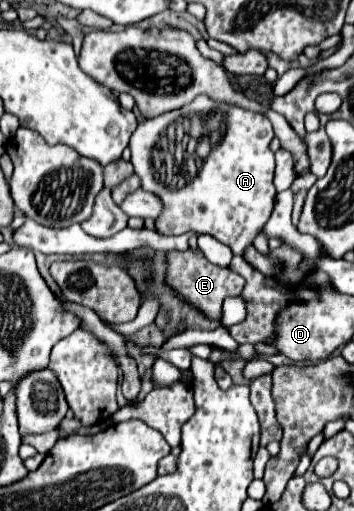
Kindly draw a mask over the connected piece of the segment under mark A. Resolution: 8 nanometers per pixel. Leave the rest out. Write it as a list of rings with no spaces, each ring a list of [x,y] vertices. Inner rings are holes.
[[[205,95],[196,97],[192,103],[178,110],[143,120],[133,132],[129,148],[131,148],[131,164],[135,168],[135,174],[141,178],[141,188],[155,194],[163,202],[163,212],[155,220],[155,230],[163,236],[179,236],[185,232],[195,232],[197,236],[209,234],[219,242],[227,244],[233,250],[233,254],[241,256],[243,248],[251,246],[255,236],[263,230],[275,206],[277,196],[277,190],[273,186],[275,158],[273,152],[269,150],[273,136],[275,136],[273,126],[267,116],[251,114],[241,106],[221,104]],[[216,110],[224,114],[227,132],[203,162],[199,176],[191,184],[187,184],[187,188],[179,188],[179,192],[163,188],[163,184],[154,177],[151,156],[163,130],[179,116],[195,113],[207,115]]]

